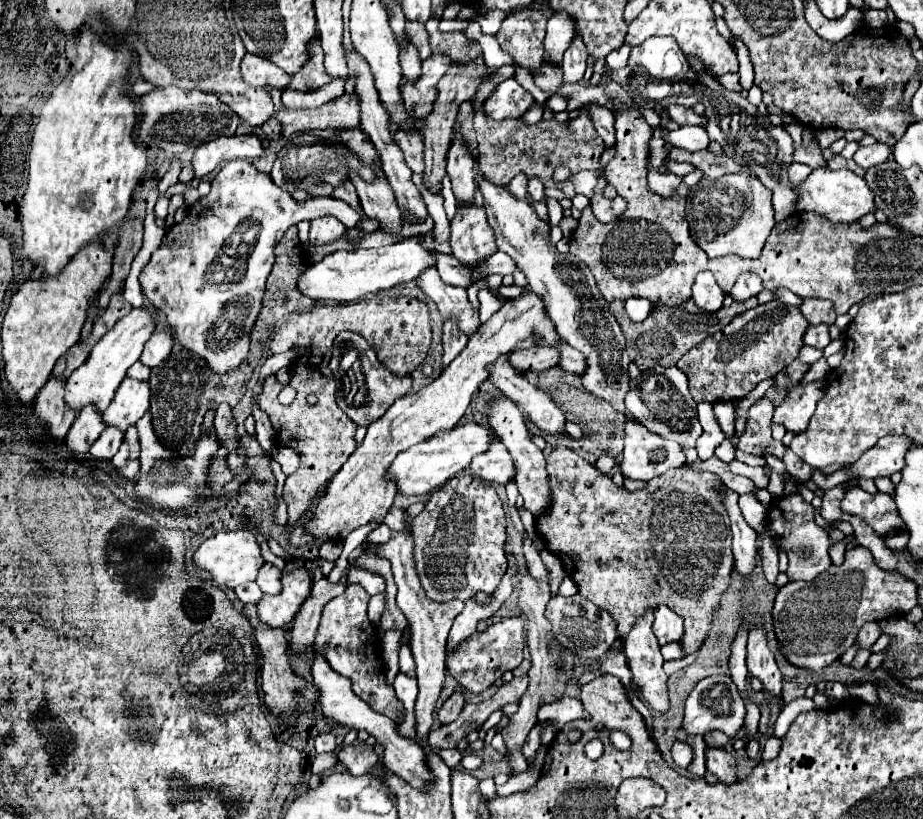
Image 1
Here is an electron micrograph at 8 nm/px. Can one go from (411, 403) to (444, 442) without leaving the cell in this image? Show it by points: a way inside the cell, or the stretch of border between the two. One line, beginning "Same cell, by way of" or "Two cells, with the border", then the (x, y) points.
Two cells, with the border (391, 464), (399, 453), (410, 449), (413, 445), (421, 444), (423, 441), (437, 436), (439, 433), (450, 431), (458, 426)

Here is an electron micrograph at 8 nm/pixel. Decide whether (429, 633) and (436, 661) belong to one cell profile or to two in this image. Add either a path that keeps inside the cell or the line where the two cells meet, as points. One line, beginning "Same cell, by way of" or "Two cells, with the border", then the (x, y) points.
Same cell, by way of (426, 649)

